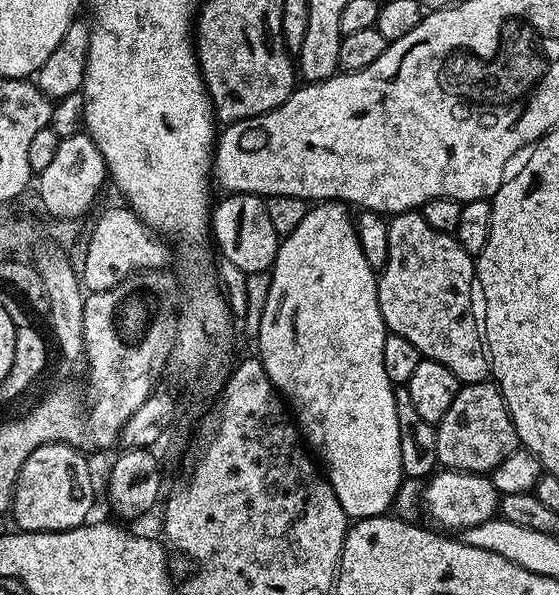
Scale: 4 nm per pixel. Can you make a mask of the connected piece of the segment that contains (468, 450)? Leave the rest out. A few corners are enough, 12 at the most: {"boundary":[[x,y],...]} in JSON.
{"boundary":[[491,380],[460,385],[435,426],[438,465],[495,470],[521,446]]}

